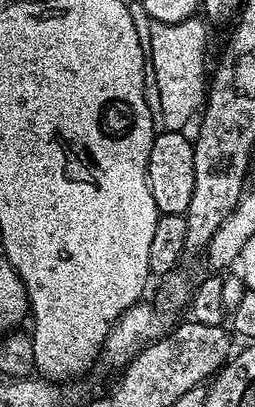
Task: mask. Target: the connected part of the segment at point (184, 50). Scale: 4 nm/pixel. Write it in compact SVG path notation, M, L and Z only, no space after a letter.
M193 17L176 23L153 20L149 24L149 33L146 33L151 51L148 58L154 67L164 125L168 131L184 131L192 117L194 119L197 116L206 97L208 81L206 71L204 75L204 63L208 31L199 19Z

